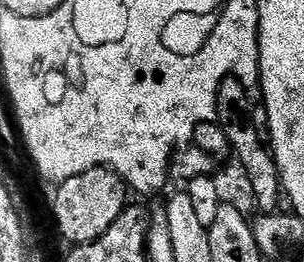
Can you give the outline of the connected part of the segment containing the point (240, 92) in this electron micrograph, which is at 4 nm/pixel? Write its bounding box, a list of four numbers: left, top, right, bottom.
[216,77,283,214]

